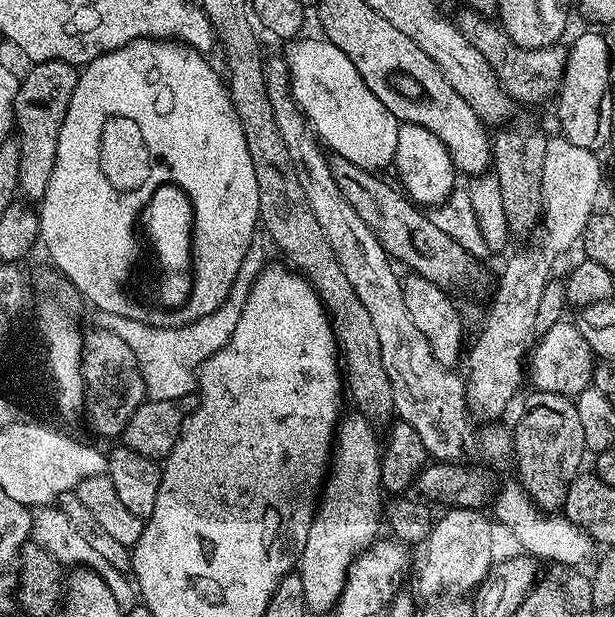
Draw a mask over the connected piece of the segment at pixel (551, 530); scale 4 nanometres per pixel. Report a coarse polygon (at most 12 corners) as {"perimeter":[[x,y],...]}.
{"perimeter":[[518,484],[495,495],[494,520],[540,562],[583,567],[597,546]]}

